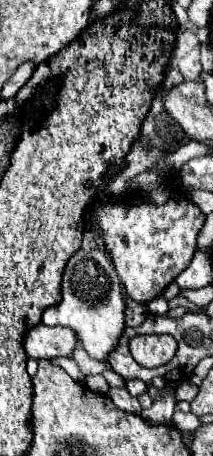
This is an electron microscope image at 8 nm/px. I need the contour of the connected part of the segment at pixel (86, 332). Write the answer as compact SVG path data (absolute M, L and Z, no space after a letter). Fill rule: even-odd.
M97 247L93 249L77 249L77 253L67 261L67 267L63 271L63 299L61 303L45 309L43 323L45 325L65 325L75 329L81 347L95 359L107 361L107 355L115 349L125 323L123 323L123 311L125 301L121 297L121 281L105 257L103 251ZM83 293L89 295L83 295Z

